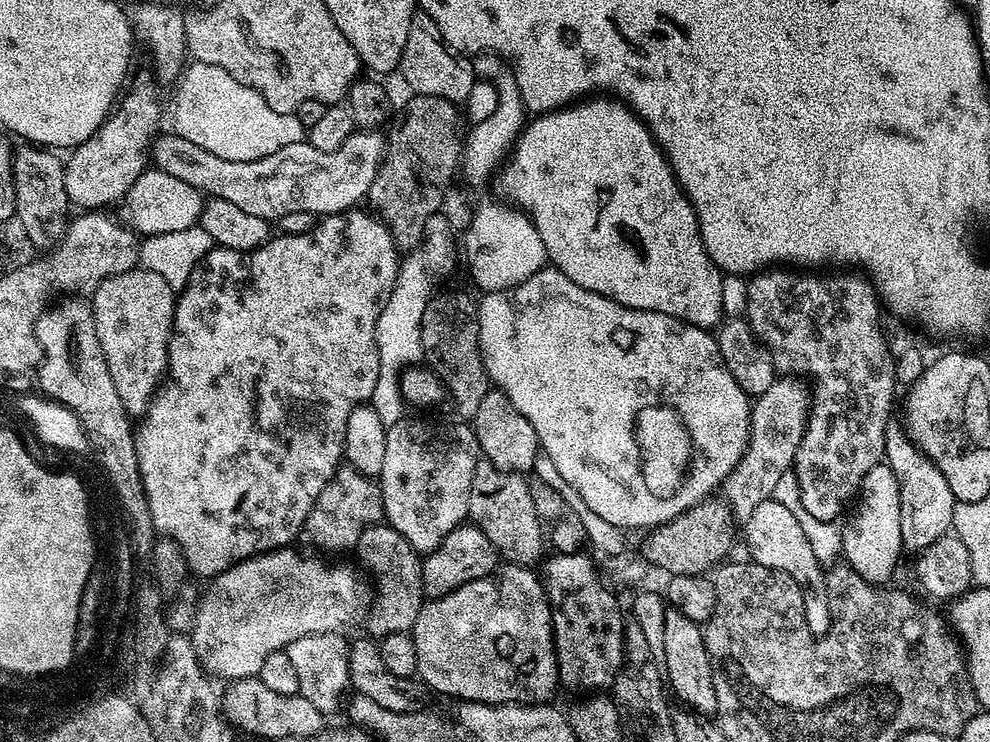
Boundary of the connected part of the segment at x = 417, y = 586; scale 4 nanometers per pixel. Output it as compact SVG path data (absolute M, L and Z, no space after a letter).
M386 522L371 524L362 534L362 538L358 538L354 552L355 555L360 555L361 562L376 575L374 599L366 613L366 625L368 624L369 630L373 632L369 633L376 638L383 638L399 632L411 633L412 628L418 622L418 614L426 603L422 586L421 553L416 552L414 546L410 546L410 542L406 542L406 538L402 538L402 534L398 534L398 530L394 530Z

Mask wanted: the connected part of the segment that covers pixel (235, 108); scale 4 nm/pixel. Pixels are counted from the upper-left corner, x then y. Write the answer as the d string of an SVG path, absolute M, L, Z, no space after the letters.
M255 90L250 92L204 92L204 96L188 96L188 100L174 100L176 110L175 135L218 154L218 158L230 158L238 162L250 162L266 158L282 146L304 140L306 130L294 114L278 114L272 110L266 98Z

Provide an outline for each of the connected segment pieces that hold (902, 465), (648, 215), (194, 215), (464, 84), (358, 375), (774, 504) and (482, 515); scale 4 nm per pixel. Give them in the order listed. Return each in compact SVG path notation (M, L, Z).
M889 427L886 446L886 463L892 468L898 480L898 494L901 495L901 542L905 549L929 548L938 538L952 532L954 506L957 500L950 490L950 482L938 470L936 463L917 446L903 427Z
M600 94L595 98L581 99L575 106L557 108L554 112L545 112L529 119L525 123L523 132L516 139L510 159L503 165L499 176L500 188L509 196L507 199L515 207L531 216L538 234L542 234L542 246L546 246L546 254L551 267L566 274L566 278L570 278L570 282L578 282L578 286L602 294L627 308L670 314L674 318L684 320L699 328L712 330L721 323L722 317L725 315L725 313L723 314L724 296L720 293L722 273L706 250L700 233L700 223L696 217L696 209L689 202L687 194L680 189L676 175L672 172L672 167L668 165L664 151L652 137L651 130L624 101Z
M152 166L141 174L134 186L130 186L119 205L119 215L123 223L141 237L170 234L174 230L197 227L204 201L205 197L194 186L182 182L182 178L174 178L174 174L166 174L160 168Z
M419 10L410 22L410 34L406 34L398 76L408 83L409 93L446 98L453 102L464 102L478 80L472 60L467 55L453 52L442 38L438 26L434 26L434 18Z
M349 210L343 213L339 219L335 215L325 216L319 222L313 223L312 229L308 232L279 234L280 236L273 235L267 244L263 244L261 248L255 248L253 252L242 254L238 250L214 246L206 253L203 260L196 263L194 270L190 274L190 278L186 282L186 286L179 289L176 298L176 313L172 319L172 337L168 343L168 371L166 379L156 389L156 394L152 397L152 402L149 404L147 412L139 417L134 431L136 434L138 470L142 478L142 486L146 492L146 502L150 508L152 524L161 537L178 542L178 546L184 555L184 560L188 564L189 573L195 574L197 572L200 576L215 578L220 573L232 567L232 565L240 564L243 560L249 560L252 556L261 556L263 552L275 552L277 548L289 547L293 543L292 539L296 535L299 537L303 533L306 518L312 513L312 507L318 498L318 494L322 494L322 486L326 486L326 482L330 482L330 478L334 478L334 474L342 466L342 461L344 460L344 431L346 430L350 414L353 408L367 405L371 401L374 394L374 386L378 382L380 355L378 354L378 342L376 341L376 327L378 326L378 318L382 314L382 310L386 306L386 302L396 285L396 276L400 272L400 262L402 259L394 238L390 234L390 230L380 221L379 216L368 210L363 210L364 212L360 211Z
M774 499L764 500L758 506L754 506L754 514L743 521L742 532L748 535L748 544L752 547L751 559L757 564L773 568L779 572L785 572L787 576L795 578L797 584L804 589L804 613L806 624L816 636L825 636L832 626L833 609L828 608L830 601L830 584L824 581L825 569L815 557L811 546L812 537L809 529L795 511L787 509L786 506Z
M481 458L474 470L468 514L471 523L490 538L497 553L503 559L505 556L509 565L536 566L541 563L546 549L546 528L538 518L538 510L534 510L534 498L523 475L503 472Z

